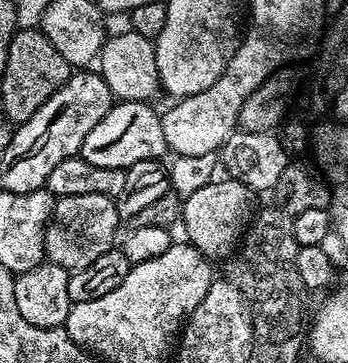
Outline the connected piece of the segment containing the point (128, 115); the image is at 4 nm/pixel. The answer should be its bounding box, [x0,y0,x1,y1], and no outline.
[79,101,167,170]

